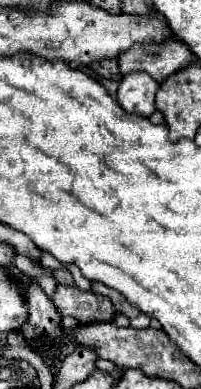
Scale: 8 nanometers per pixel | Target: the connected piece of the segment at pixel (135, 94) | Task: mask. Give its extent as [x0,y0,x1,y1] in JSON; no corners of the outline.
[116,71,160,117]

